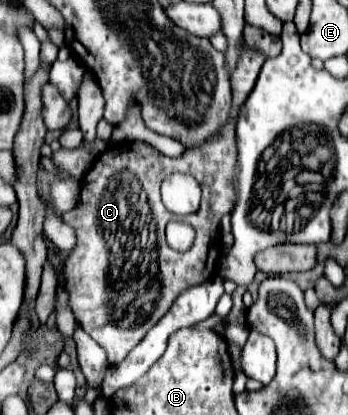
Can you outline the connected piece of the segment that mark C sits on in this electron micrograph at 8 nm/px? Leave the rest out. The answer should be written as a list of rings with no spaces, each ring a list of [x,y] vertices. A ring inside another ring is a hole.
[[[243,47],[243,57],[231,77],[231,87],[233,87],[231,119],[215,139],[211,139],[199,149],[187,149],[181,159],[165,157],[143,141],[129,141],[125,145],[109,147],[105,153],[97,157],[93,167],[81,179],[81,199],[77,207],[61,215],[61,219],[75,229],[75,237],[77,237],[73,251],[63,261],[63,277],[65,277],[65,289],[69,293],[71,311],[77,323],[83,327],[83,331],[89,333],[107,351],[111,365],[121,363],[121,359],[125,359],[125,355],[145,337],[145,333],[165,315],[165,311],[171,309],[171,305],[183,291],[187,291],[193,285],[201,285],[209,277],[213,277],[217,263],[211,263],[209,269],[207,263],[209,247],[211,241],[219,237],[219,219],[225,213],[231,213],[235,207],[235,191],[231,185],[231,179],[235,175],[235,161],[237,161],[235,141],[233,141],[233,119],[237,115],[237,109],[245,103],[247,95],[251,93],[263,61],[265,57],[261,53]],[[171,173],[187,173],[197,179],[203,191],[199,211],[179,217],[165,209],[165,205],[161,203],[159,187],[161,181]],[[205,213],[207,213],[207,245],[205,245]],[[171,219],[181,219],[195,229],[195,243],[185,253],[173,251],[165,241],[165,225]]]

